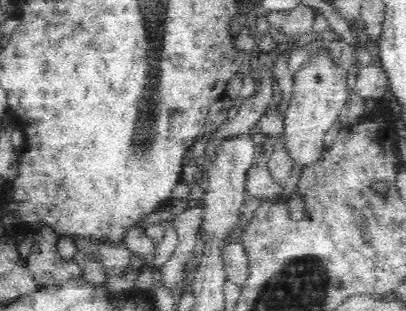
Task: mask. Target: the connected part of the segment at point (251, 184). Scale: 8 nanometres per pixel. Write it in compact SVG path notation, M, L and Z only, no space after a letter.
M267 165L250 168L245 180L245 191L248 195L270 202L287 202L282 196L285 184L277 182L269 172Z

